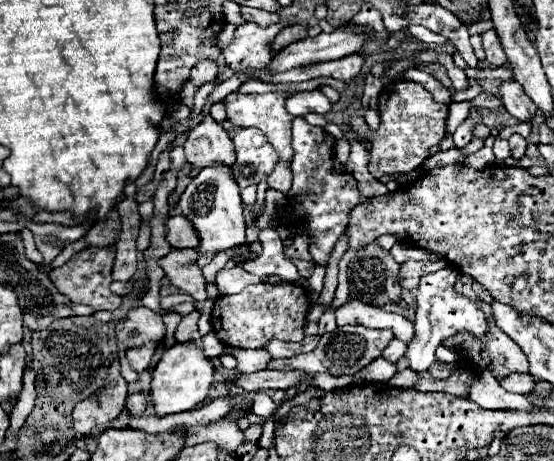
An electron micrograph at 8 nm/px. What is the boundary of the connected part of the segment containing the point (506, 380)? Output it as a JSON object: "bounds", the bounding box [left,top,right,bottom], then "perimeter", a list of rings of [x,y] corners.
{"bounds":[499,372,535,394],"perimeter":[[[511,372],[509,376],[499,378],[499,384],[509,390],[509,392],[517,392],[517,394],[529,394],[535,388],[535,378],[531,374],[521,374],[521,372]]]}

